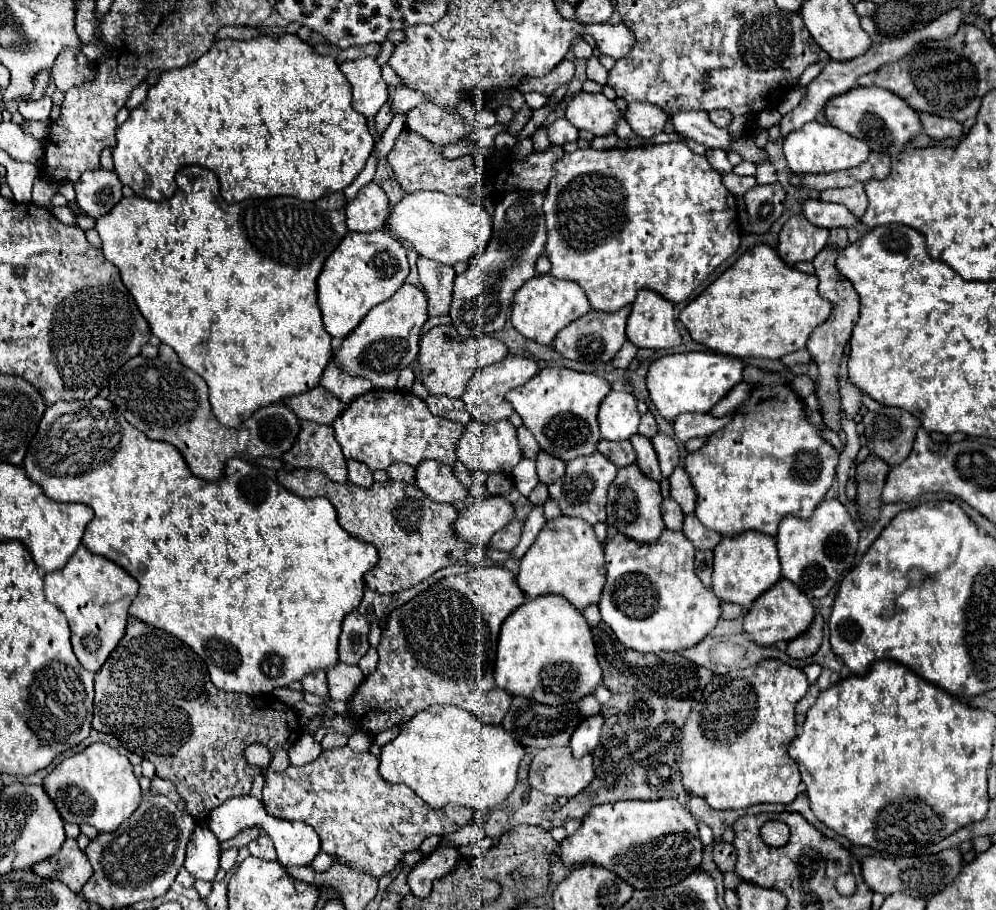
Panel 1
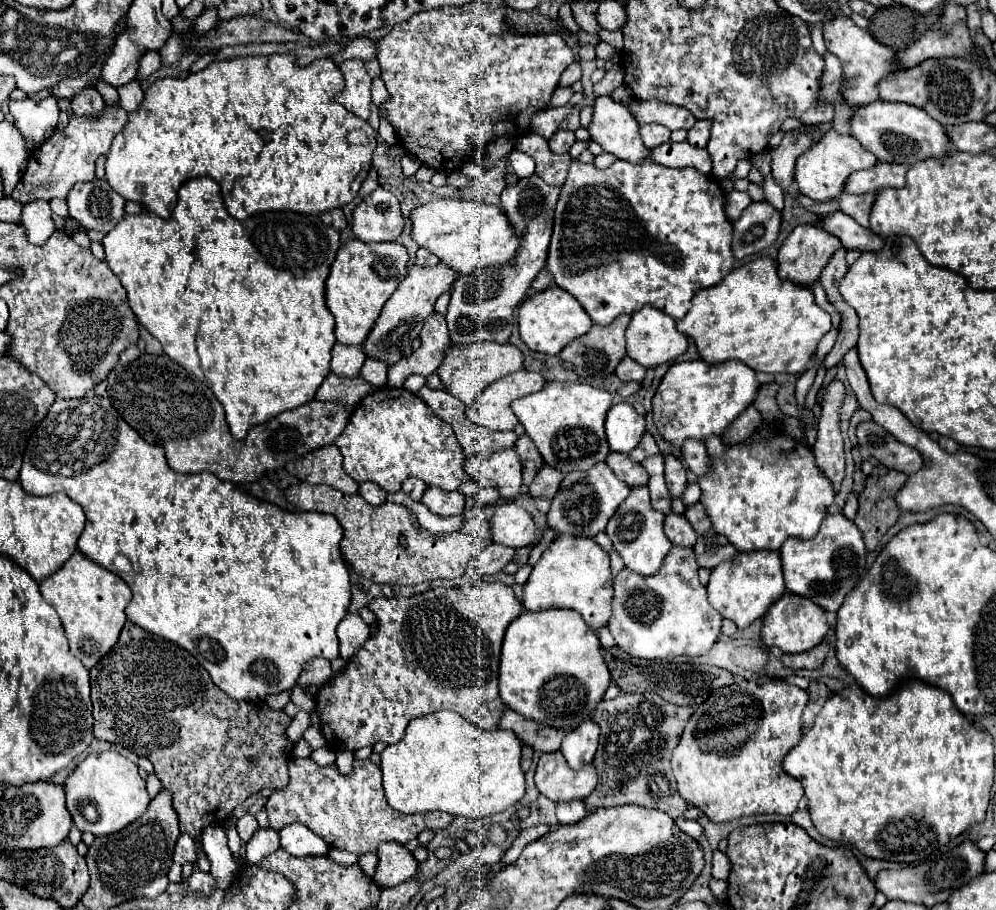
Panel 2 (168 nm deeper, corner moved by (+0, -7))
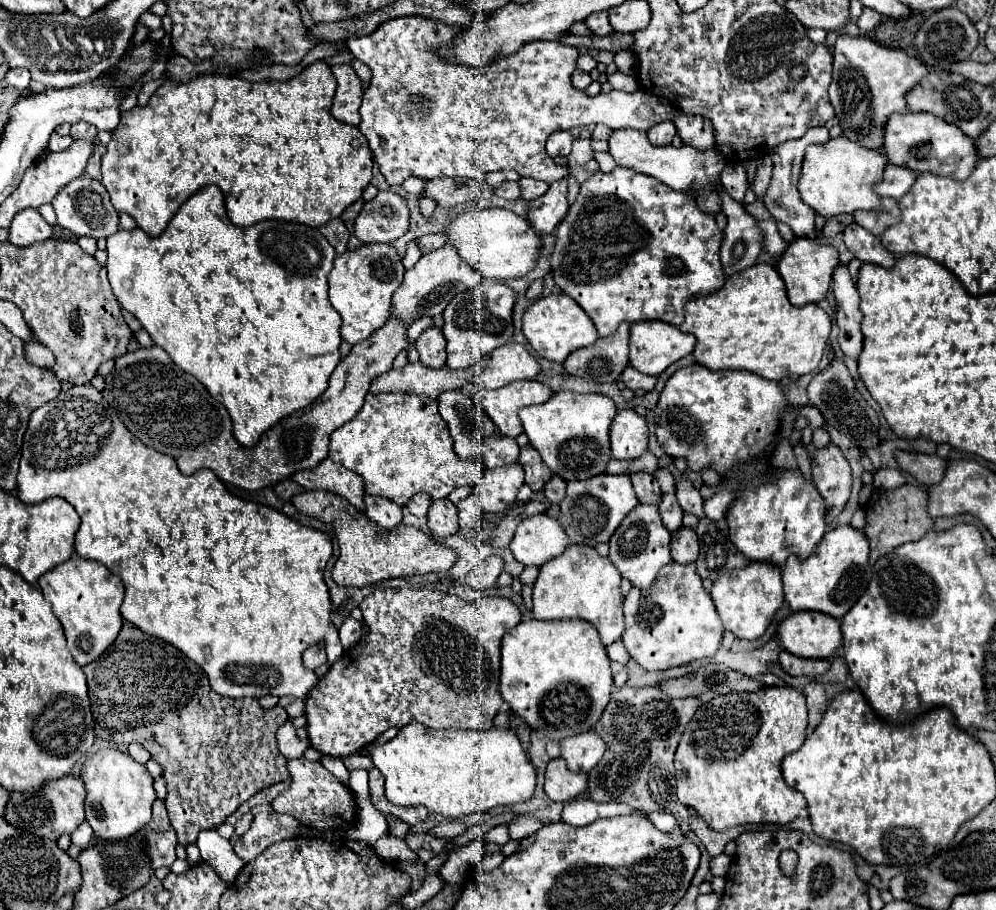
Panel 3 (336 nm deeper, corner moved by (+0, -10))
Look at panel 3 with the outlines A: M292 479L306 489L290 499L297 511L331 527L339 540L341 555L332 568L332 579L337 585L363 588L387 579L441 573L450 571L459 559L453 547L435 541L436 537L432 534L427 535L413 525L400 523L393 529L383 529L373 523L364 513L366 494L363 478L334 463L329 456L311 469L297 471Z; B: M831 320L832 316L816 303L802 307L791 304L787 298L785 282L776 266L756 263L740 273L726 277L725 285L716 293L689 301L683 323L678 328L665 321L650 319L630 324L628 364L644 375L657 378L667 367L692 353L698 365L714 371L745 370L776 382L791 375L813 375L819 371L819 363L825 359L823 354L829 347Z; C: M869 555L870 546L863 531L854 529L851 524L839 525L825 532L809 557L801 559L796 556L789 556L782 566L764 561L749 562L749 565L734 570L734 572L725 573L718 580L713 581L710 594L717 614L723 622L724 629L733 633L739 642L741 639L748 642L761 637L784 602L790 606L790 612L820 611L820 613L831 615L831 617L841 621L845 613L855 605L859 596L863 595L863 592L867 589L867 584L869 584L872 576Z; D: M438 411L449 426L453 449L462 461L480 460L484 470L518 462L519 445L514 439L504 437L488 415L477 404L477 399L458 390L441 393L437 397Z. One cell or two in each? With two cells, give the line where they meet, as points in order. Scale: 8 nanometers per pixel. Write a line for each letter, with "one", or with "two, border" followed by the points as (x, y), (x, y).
A: two, border (306, 490), (320, 488), (334, 492), (363, 511)
B: two, border (677, 328), (694, 336), (695, 343), (692, 352)
C: two, border (781, 566), (782, 591), (783, 598), (786, 601)
D: one

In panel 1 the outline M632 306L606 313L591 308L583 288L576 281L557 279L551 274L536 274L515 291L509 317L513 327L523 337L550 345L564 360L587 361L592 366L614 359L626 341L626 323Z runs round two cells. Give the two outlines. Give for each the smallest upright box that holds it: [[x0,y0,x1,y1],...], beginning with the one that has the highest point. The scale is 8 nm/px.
[[509,274,590,346],[552,305,631,366]]

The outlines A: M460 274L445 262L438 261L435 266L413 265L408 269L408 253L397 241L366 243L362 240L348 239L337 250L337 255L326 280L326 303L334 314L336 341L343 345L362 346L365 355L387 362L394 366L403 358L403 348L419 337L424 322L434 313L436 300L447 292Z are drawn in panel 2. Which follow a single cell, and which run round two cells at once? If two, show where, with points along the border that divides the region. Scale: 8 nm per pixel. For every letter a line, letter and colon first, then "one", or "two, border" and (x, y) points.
A: two, border (408, 269), (406, 275), (390, 295), (390, 298), (382, 306), (362, 345)

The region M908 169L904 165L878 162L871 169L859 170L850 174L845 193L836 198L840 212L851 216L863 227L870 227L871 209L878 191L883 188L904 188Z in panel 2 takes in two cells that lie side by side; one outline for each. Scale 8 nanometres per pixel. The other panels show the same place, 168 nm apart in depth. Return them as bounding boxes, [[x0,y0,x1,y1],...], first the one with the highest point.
[[845,162,908,194],[836,192,877,227]]

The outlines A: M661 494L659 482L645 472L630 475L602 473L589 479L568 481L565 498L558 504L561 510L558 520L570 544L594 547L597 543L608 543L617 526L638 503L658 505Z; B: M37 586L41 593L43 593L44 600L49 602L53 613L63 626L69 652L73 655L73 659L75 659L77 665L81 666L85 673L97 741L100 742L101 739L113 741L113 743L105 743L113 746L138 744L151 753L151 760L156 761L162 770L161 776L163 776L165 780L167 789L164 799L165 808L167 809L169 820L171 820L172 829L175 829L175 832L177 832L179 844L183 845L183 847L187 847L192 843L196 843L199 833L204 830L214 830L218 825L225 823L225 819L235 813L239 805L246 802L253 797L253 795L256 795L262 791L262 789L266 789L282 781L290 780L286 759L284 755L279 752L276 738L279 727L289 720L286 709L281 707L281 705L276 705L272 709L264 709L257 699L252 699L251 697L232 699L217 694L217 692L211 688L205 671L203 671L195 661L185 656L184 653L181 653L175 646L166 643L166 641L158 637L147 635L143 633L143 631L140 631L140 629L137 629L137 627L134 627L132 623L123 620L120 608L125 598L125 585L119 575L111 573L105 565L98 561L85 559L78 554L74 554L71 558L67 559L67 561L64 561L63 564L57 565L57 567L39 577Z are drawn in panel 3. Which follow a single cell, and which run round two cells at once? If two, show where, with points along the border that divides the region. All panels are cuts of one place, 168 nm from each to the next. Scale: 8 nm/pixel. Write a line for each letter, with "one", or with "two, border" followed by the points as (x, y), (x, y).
A: two, border (629, 475), (632, 489), (640, 501)
B: two, border (124, 620), (112, 643), (94, 660), (81, 667)

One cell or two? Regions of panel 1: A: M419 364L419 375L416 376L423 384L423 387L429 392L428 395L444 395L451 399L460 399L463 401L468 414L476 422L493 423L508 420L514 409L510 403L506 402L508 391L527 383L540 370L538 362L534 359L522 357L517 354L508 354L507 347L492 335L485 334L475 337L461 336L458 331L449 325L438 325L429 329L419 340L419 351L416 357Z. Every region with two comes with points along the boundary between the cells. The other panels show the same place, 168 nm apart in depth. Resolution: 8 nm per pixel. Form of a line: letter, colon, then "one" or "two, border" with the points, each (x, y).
A: two, border (508, 354), (496, 362), (479, 368), (468, 381), (460, 395), (461, 397)

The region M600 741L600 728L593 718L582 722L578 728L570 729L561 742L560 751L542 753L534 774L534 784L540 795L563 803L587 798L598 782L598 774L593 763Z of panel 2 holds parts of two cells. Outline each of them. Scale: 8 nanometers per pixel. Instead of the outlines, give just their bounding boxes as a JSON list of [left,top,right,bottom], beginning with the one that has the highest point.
[[560,718,600,770],[534,751,598,803]]

